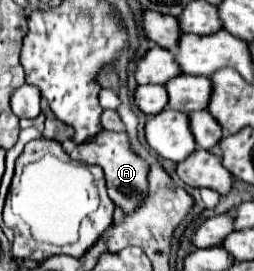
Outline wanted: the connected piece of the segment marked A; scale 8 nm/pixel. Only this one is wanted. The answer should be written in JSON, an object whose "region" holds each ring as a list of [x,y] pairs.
{"region":[[[102,129],[96,135],[96,141],[78,145],[70,153],[70,157],[78,159],[78,161],[84,161],[86,165],[100,165],[102,167],[102,171],[106,175],[106,185],[108,185],[110,199],[124,213],[132,213],[132,211],[136,211],[144,203],[144,199],[148,195],[148,173],[150,173],[150,165],[132,149],[126,133],[112,133],[112,131],[104,131]]]}

